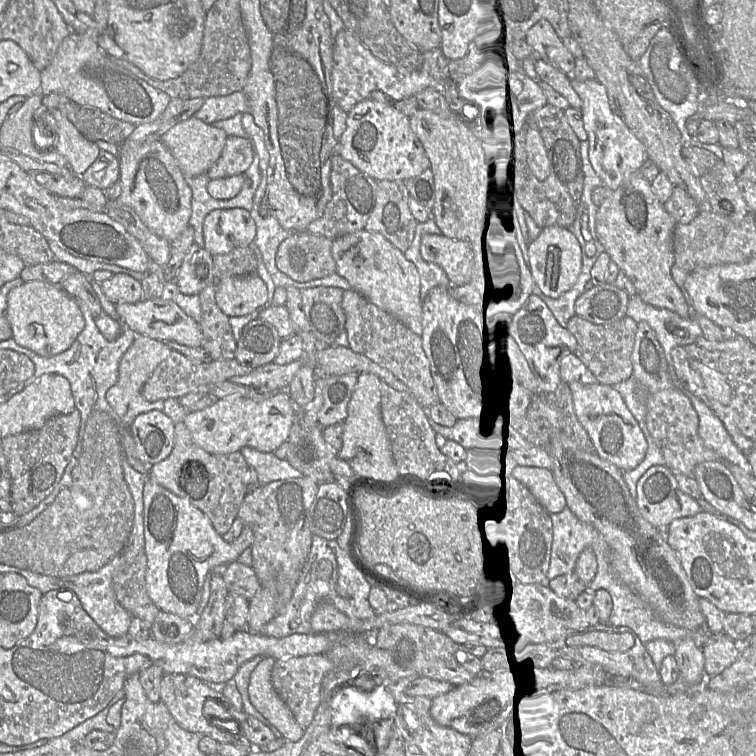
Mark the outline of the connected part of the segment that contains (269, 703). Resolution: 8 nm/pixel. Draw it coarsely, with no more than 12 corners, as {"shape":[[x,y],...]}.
{"shape":[[263,657],[250,675],[251,703],[282,734],[304,730],[275,691],[276,659]]}

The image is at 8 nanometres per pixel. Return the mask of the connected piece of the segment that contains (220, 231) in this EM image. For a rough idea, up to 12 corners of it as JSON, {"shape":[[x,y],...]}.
{"shape":[[243,208],[203,221],[211,255],[250,246],[256,224]]}

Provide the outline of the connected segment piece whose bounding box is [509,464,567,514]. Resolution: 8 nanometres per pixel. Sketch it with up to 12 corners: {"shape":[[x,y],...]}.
{"shape":[[513,464],[509,474],[549,514],[567,507],[551,470]]}

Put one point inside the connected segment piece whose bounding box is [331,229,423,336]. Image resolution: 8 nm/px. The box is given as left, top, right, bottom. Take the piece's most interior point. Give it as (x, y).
(373, 266)

